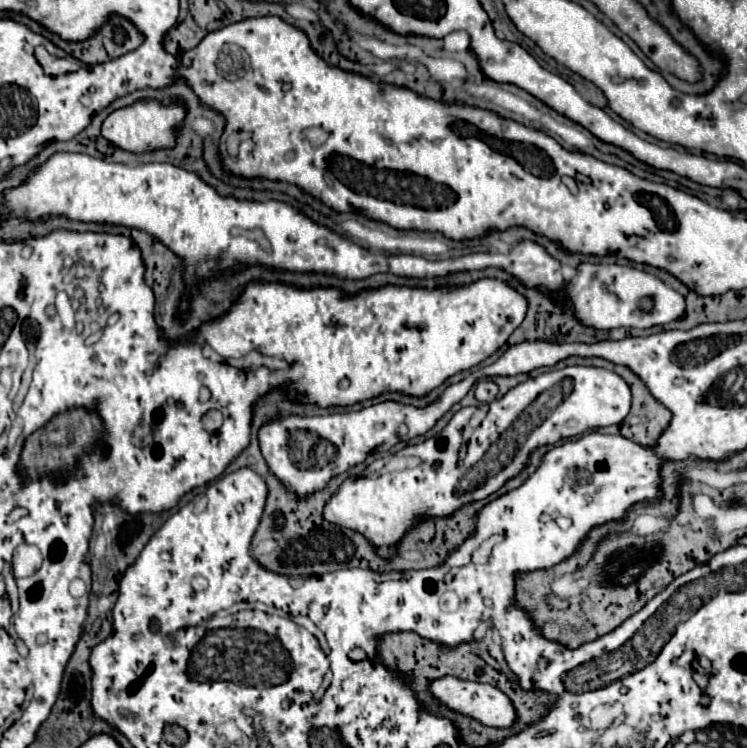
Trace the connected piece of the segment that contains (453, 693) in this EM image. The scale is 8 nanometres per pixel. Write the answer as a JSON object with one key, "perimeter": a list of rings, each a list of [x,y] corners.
{"perimeter":[[[441,676],[437,680],[433,680],[429,684],[429,692],[433,698],[437,698],[445,708],[459,712],[463,716],[475,718],[477,722],[485,724],[485,726],[493,726],[493,728],[511,728],[517,720],[517,712],[509,700],[509,696],[505,696],[501,690],[497,690],[491,684],[481,684],[481,682],[469,682],[469,680],[461,680],[455,676]]]}

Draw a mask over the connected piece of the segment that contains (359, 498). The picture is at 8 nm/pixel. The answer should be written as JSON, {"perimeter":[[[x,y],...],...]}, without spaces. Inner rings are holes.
{"perimeter":[[[567,366],[563,370],[539,374],[537,378],[529,378],[517,384],[503,398],[493,400],[491,404],[485,404],[479,408],[477,406],[461,408],[439,436],[427,438],[425,442],[415,444],[415,446],[407,446],[389,458],[375,460],[371,466],[365,468],[365,472],[359,478],[347,478],[341,484],[339,492],[325,506],[323,514],[329,522],[335,522],[339,526],[345,526],[363,534],[381,560],[391,560],[401,540],[405,538],[405,534],[423,518],[445,518],[469,502],[477,502],[491,496],[507,480],[521,474],[521,470],[529,464],[529,456],[535,448],[545,446],[545,444],[557,444],[559,440],[583,434],[589,428],[619,424],[627,416],[629,406],[631,406],[629,386],[623,382],[623,378],[619,378],[617,374],[605,368]],[[477,410],[483,410],[485,416],[481,424],[473,430],[471,440],[467,442],[465,458],[459,460],[463,430]]]}

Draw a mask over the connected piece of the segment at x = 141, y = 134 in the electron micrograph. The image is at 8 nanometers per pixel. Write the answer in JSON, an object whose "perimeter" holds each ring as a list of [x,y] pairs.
{"perimeter":[[[141,100],[135,102],[133,106],[109,114],[107,120],[103,122],[101,134],[103,138],[107,138],[109,142],[117,144],[127,152],[145,152],[171,146],[171,142],[175,142],[175,126],[179,126],[179,122],[183,122],[183,106],[179,106],[179,102],[161,104],[155,100]]]}

